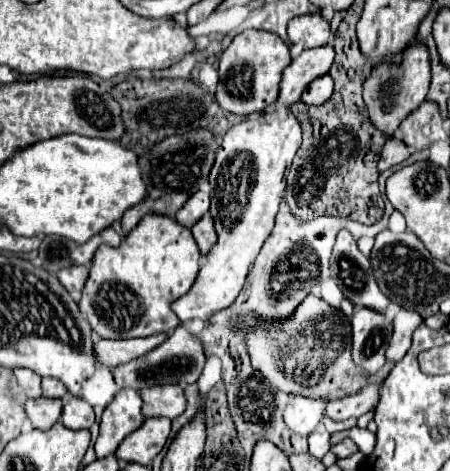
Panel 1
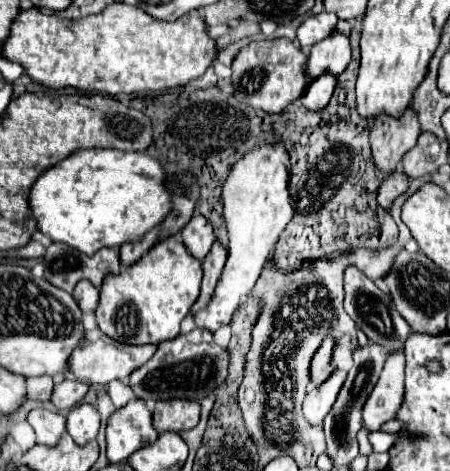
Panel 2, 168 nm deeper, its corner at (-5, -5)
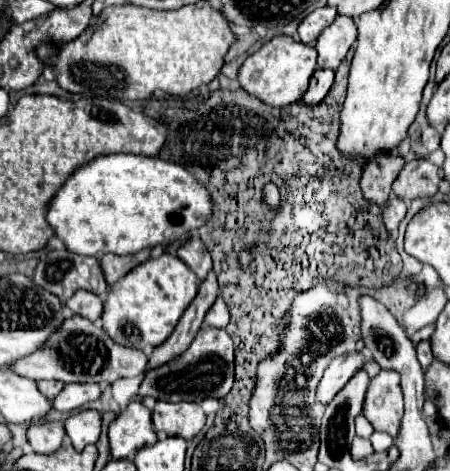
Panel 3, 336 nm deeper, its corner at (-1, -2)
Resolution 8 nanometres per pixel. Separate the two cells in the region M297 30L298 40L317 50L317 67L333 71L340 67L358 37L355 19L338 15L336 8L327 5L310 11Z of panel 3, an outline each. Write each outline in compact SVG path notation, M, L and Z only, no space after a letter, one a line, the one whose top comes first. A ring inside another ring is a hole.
M331 6L315 7L306 17L303 17L299 24L297 28L298 40L307 46L315 47L318 37L325 28L334 23L336 15L338 15L338 11Z
M336 15L334 23L322 31L315 44L317 67L335 71L345 60L357 37L355 19L351 16Z

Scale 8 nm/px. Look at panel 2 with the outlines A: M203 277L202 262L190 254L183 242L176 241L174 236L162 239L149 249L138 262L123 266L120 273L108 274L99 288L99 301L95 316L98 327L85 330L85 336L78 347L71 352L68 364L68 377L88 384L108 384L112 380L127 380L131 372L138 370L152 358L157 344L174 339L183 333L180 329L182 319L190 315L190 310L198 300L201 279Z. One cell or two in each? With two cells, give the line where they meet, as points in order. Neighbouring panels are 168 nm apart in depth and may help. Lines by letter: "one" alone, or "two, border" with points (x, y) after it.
A: two, border (97, 328), (120, 342), (128, 344), (149, 342), (156, 344)

